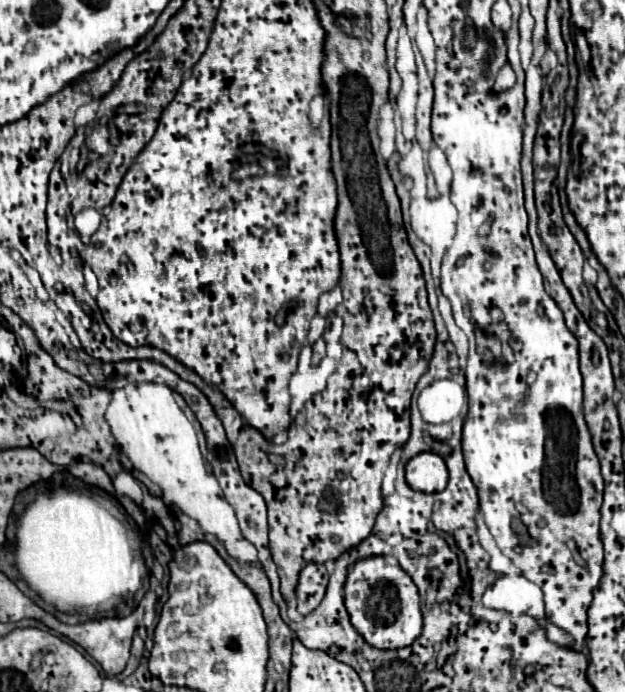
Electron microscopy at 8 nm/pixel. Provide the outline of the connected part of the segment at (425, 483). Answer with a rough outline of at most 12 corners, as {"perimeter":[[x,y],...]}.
{"perimeter":[[434,452],[406,464],[406,482],[420,492],[448,484],[444,460]]}

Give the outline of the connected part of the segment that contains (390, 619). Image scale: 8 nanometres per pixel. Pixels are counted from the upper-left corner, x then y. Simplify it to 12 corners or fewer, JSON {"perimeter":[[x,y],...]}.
{"perimeter":[[384,558],[344,586],[352,626],[378,650],[422,632],[418,588]]}

